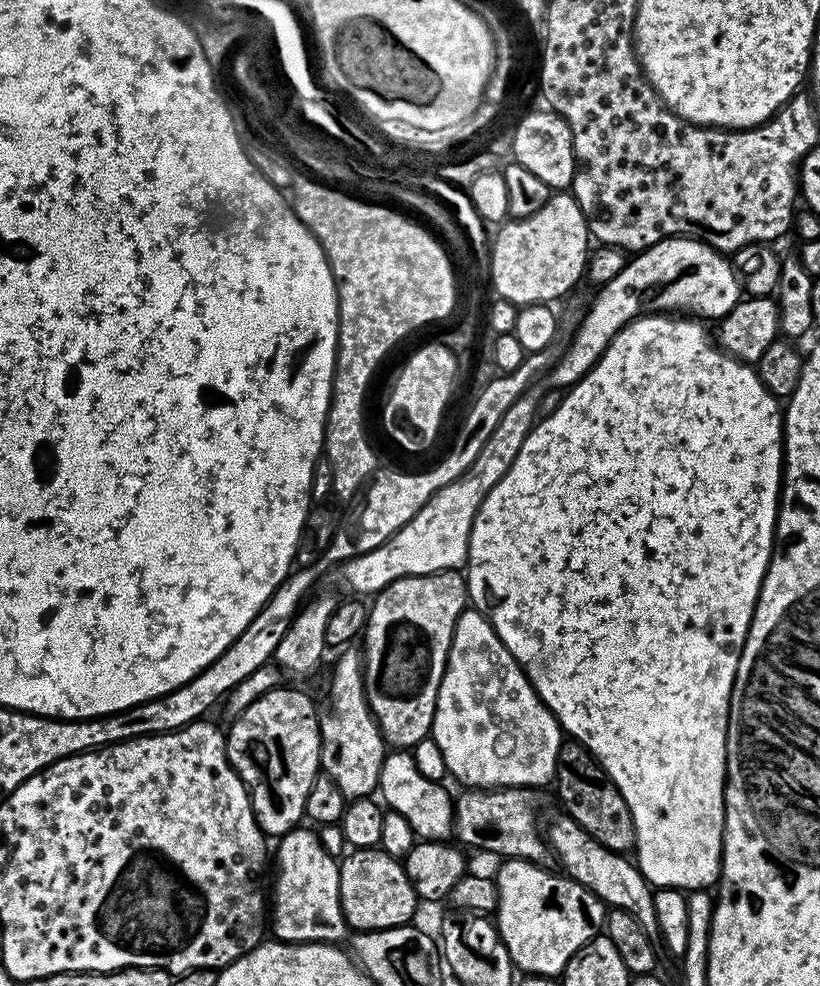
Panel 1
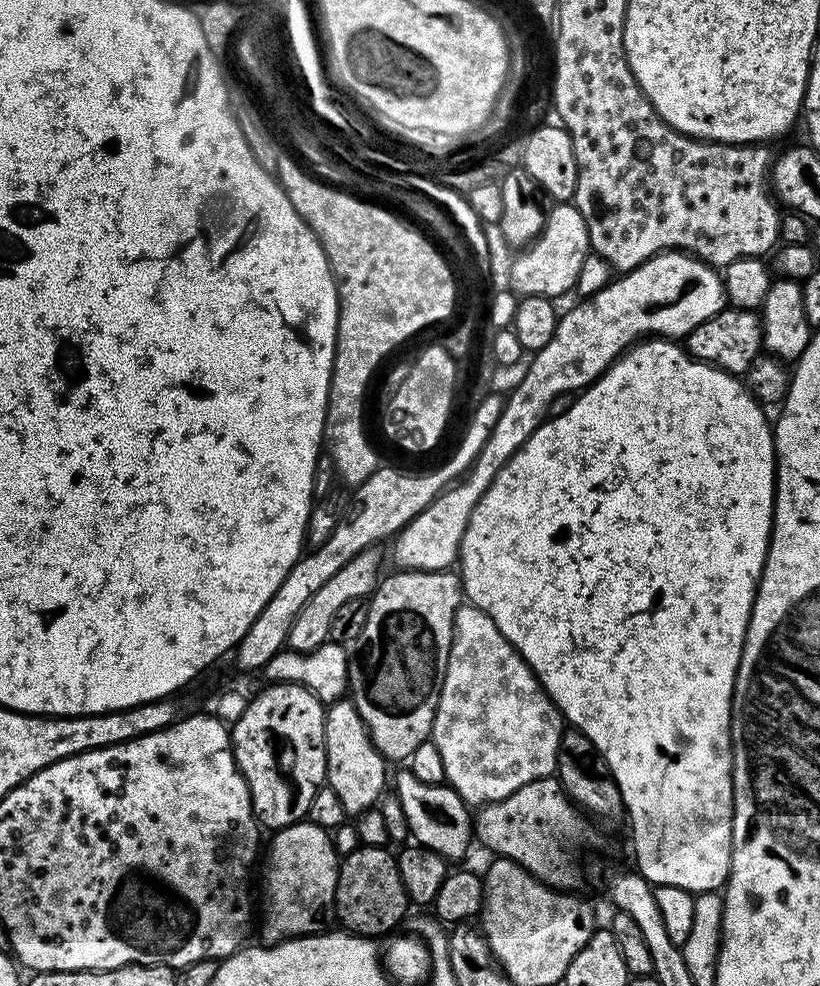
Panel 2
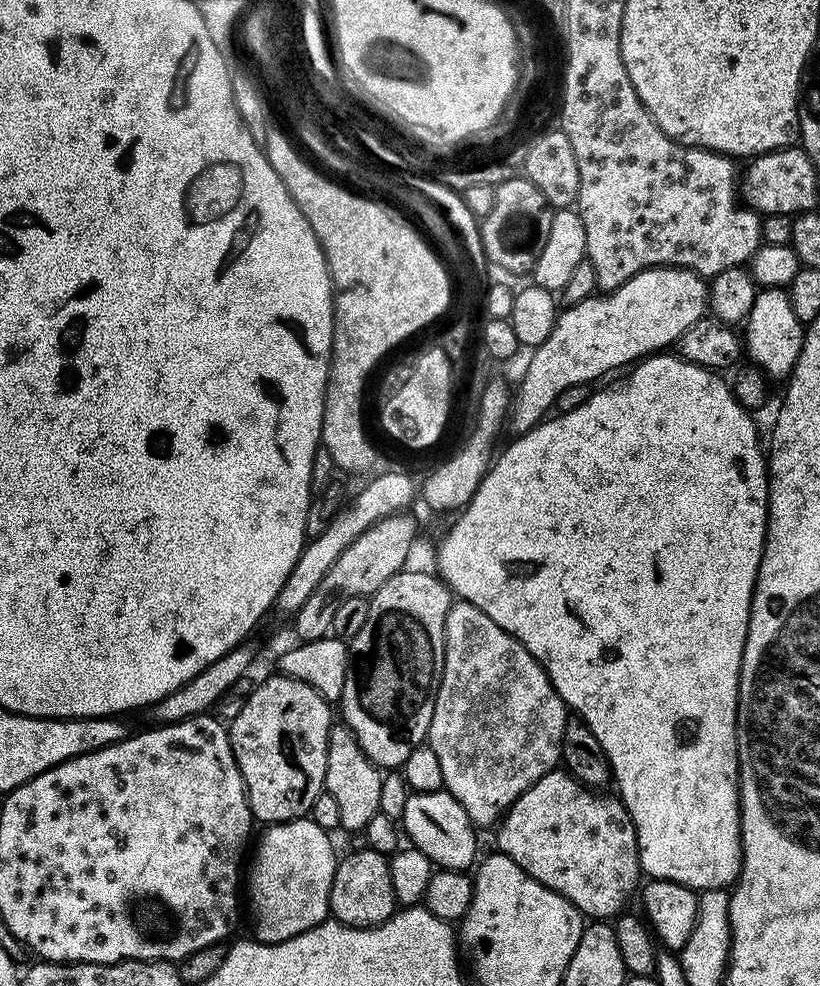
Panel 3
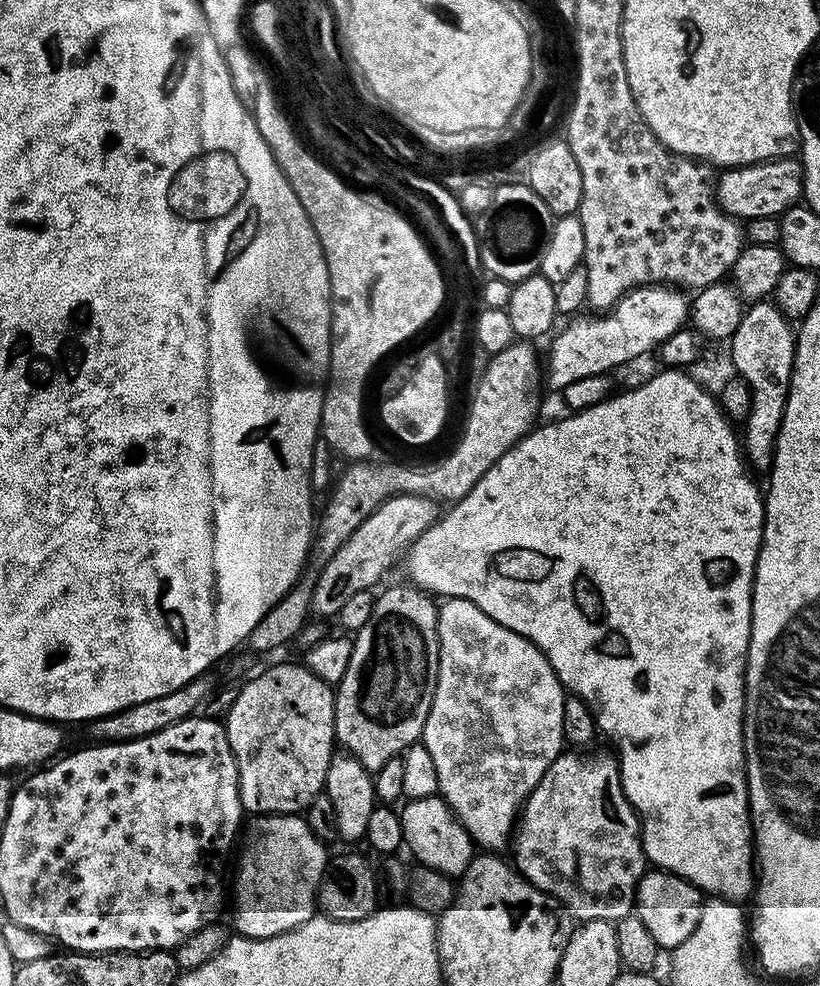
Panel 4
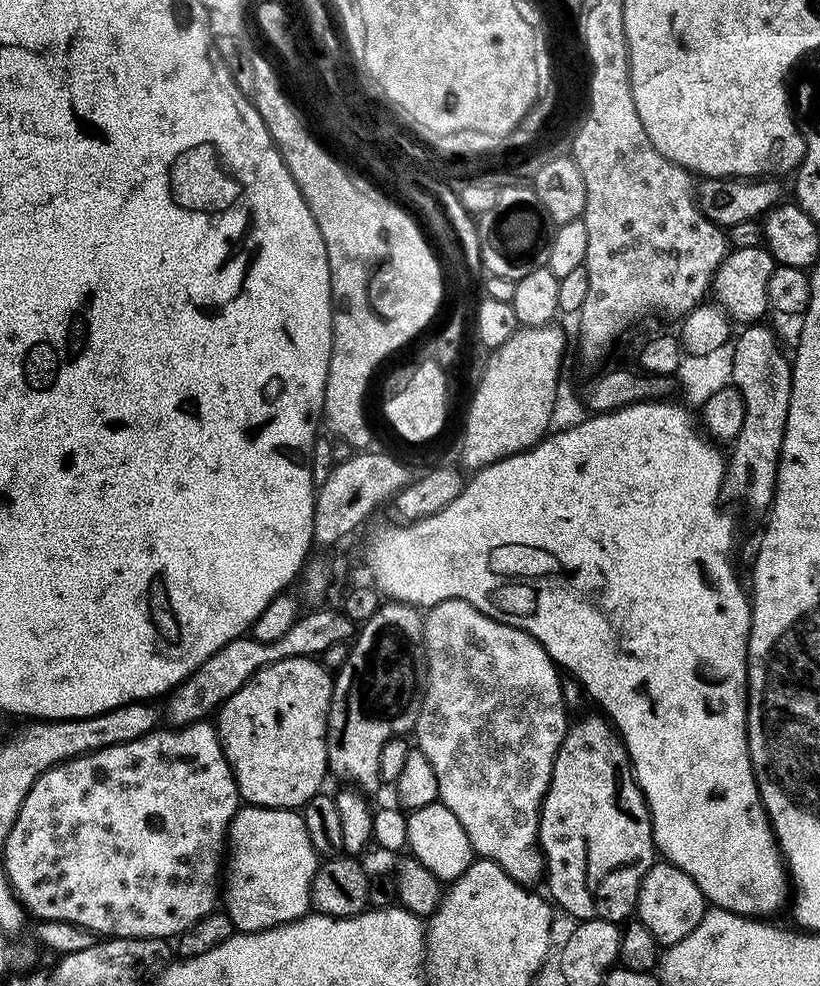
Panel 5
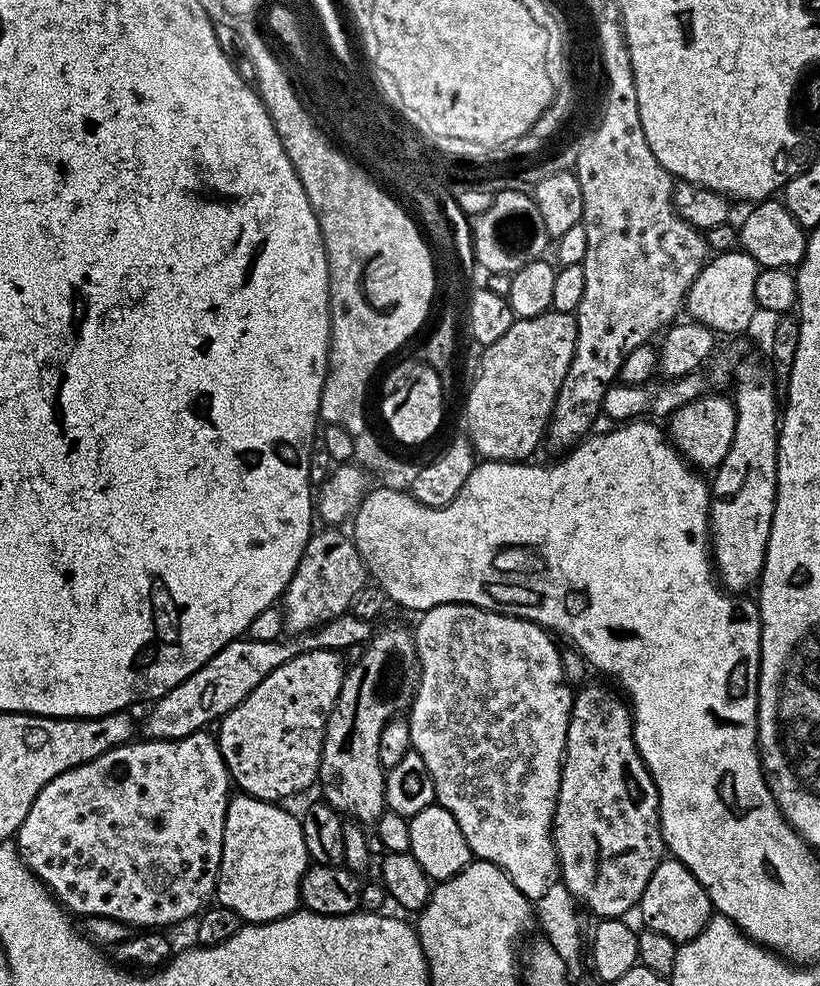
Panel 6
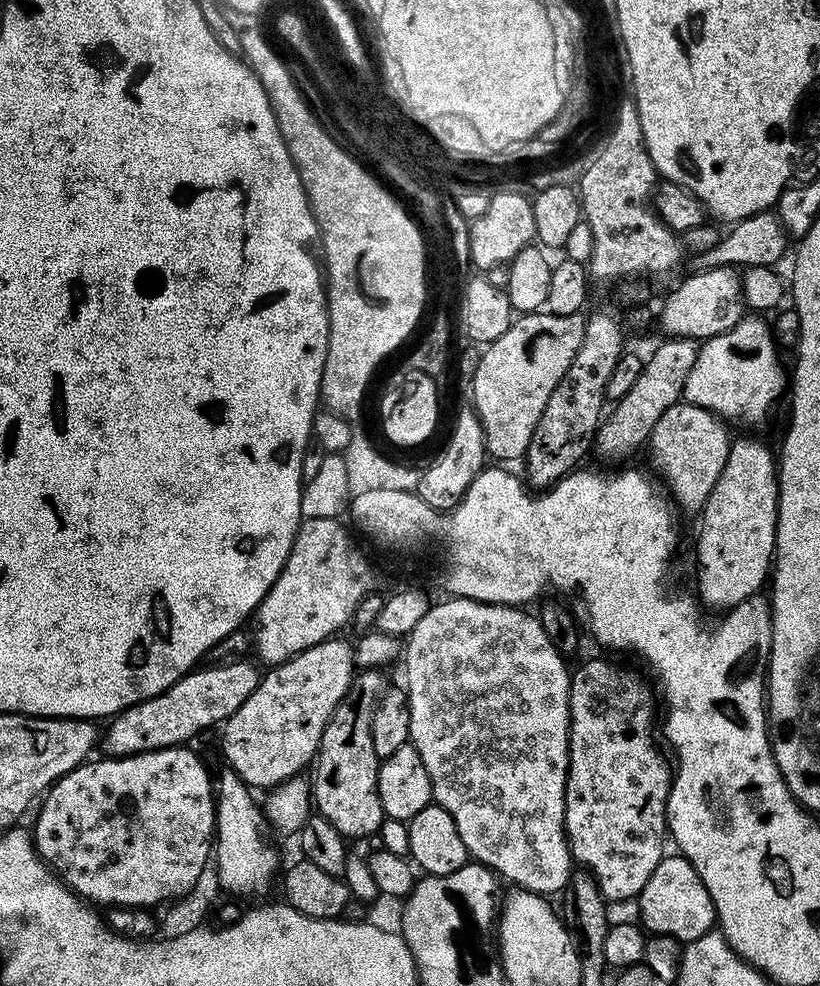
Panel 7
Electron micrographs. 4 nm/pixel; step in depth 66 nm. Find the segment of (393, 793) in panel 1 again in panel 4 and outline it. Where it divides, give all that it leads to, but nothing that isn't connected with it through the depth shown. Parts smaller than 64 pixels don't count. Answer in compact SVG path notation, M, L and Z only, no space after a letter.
M434 795L408 800L405 805L405 808L399 809L399 814L407 851L412 851L425 868L433 868L453 878L463 877L472 862L474 841L456 819L448 803L439 795Z

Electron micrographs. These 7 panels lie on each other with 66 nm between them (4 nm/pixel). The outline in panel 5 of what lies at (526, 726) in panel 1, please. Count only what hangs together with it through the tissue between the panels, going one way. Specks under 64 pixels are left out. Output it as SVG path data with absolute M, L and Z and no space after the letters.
M447 600L427 609L424 616L424 644L428 647L428 688L424 692L424 701L422 710L418 714L414 737L416 736L415 747L422 754L426 754L426 758L430 758L430 766L434 766L434 774L438 777L439 803L446 805L450 814L454 814L454 818L462 822L462 830L466 830L469 849L477 857L492 860L498 866L502 866L506 874L510 874L510 878L514 878L519 884L536 886L536 883L539 880L541 883L546 876L544 853L540 851L538 843L540 808L544 804L544 795L548 793L550 786L554 758L570 727L570 713L562 696L561 669L550 658L548 651L530 634L482 614L465 600Z

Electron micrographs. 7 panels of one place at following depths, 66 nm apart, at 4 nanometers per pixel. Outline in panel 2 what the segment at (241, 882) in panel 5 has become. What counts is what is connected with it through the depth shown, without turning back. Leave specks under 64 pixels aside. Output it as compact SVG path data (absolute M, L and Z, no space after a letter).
M311 822L291 824L275 833L272 845L267 845L268 873L264 876L264 888L268 891L268 909L264 912L264 936L268 942L283 942L298 936L310 936L325 931L329 927L328 919L334 916L336 903L336 874L338 855L332 849L332 840L325 829Z

